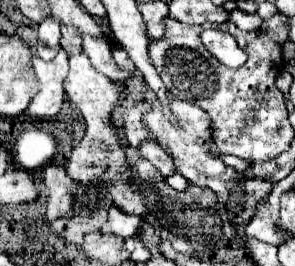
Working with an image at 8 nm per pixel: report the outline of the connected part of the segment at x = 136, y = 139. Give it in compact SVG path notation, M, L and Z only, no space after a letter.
M143 104L125 110L123 130L133 148L139 148L143 142L155 142L155 138L147 132L147 126L143 124Z

